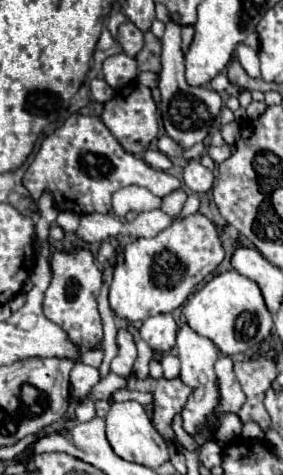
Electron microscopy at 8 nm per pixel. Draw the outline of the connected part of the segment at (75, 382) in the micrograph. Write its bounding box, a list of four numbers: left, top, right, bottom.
[69,363,101,403]

